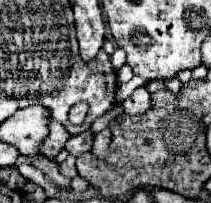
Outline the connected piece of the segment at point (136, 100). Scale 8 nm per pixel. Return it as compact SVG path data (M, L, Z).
M144 86L137 88L133 95L122 102L124 112L128 115L140 115L151 108L151 94Z

